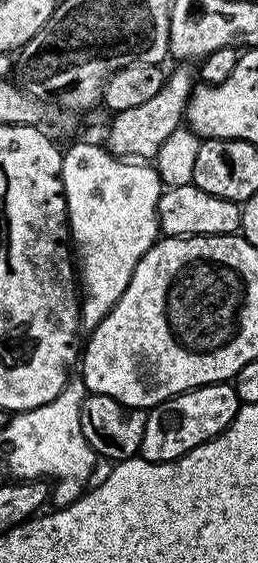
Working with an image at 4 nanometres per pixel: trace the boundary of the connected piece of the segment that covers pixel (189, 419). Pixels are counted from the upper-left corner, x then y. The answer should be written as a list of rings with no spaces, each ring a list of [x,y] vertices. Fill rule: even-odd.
[[[232,383],[205,384],[159,403],[147,413],[140,457],[153,463],[177,460],[195,446],[217,436],[234,420],[240,401]]]

